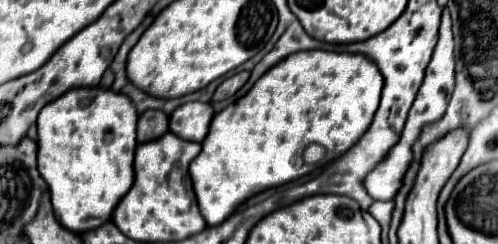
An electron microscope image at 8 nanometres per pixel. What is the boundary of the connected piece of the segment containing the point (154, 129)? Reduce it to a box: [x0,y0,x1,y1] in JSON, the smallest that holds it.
[137,111,169,143]

